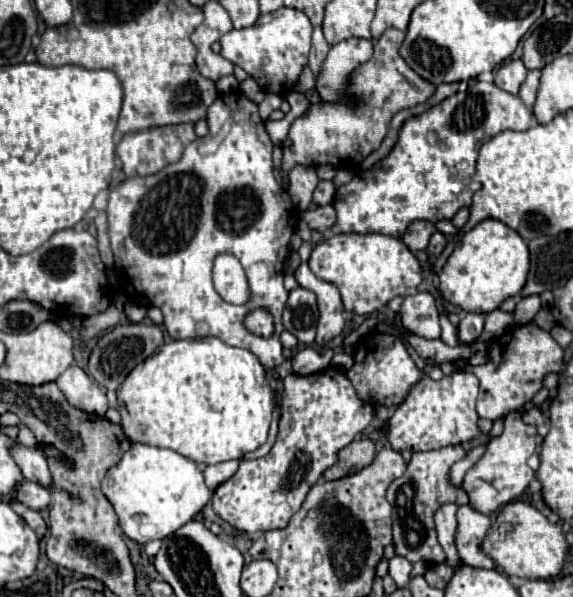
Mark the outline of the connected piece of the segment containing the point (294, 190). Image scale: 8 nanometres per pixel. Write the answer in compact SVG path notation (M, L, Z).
M292 167L288 171L288 193L294 201L294 205L304 211L308 209L308 205L312 203L312 193L318 185L318 175L314 171L314 167Z

